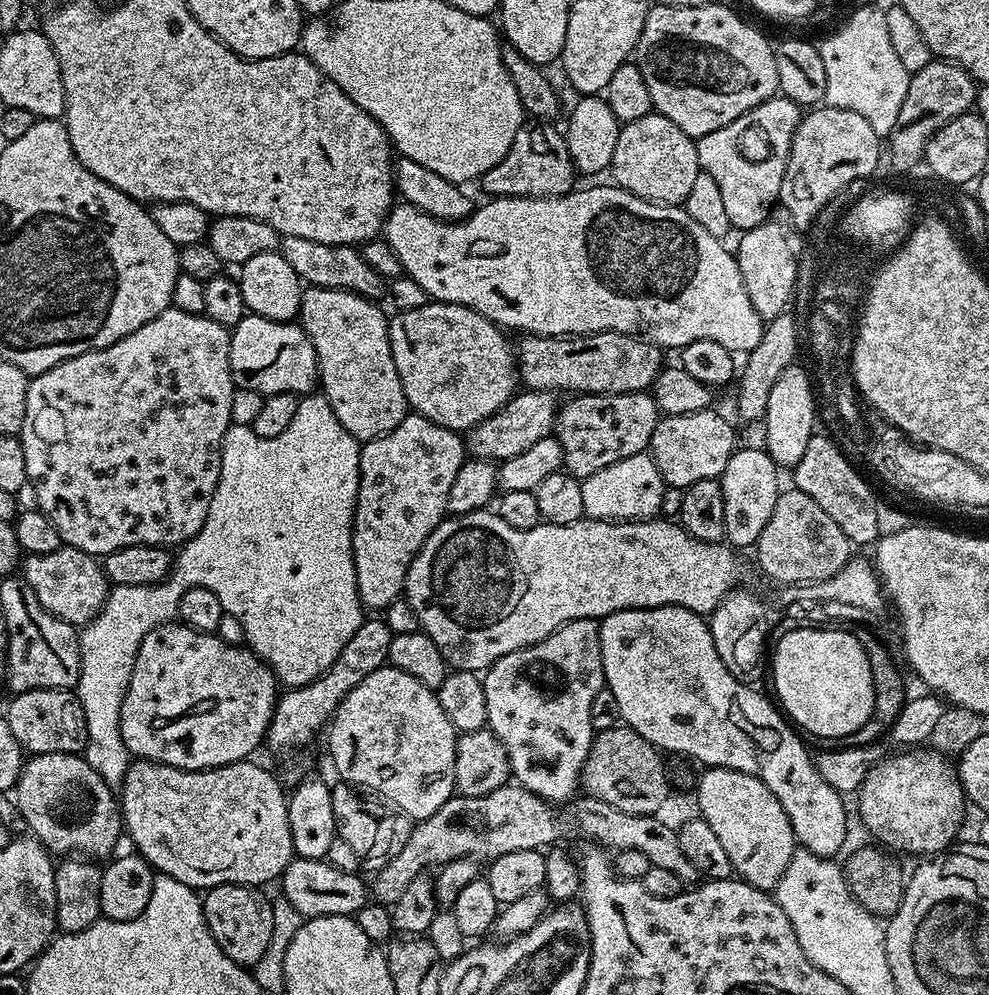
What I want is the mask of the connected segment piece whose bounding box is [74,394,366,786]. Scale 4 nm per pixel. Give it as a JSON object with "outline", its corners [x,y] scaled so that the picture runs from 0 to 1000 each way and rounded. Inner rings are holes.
{"outline":[[[327,396],[308,397],[303,402],[301,416],[297,416],[297,424],[293,424],[293,428],[289,428],[289,432],[285,436],[281,436],[281,440],[265,440],[261,436],[257,436],[254,428],[241,428],[236,425],[231,427],[222,449],[220,488],[216,492],[216,501],[212,501],[212,513],[208,517],[208,525],[204,529],[204,533],[200,533],[200,537],[196,541],[186,544],[184,550],[177,556],[174,574],[170,576],[170,582],[160,587],[114,590],[110,594],[101,616],[90,627],[84,628],[80,632],[81,680],[75,694],[80,699],[83,714],[87,718],[87,750],[83,759],[87,766],[91,766],[91,770],[95,770],[95,774],[99,774],[99,778],[103,778],[103,782],[108,788],[114,790],[124,788],[125,779],[131,767],[129,751],[123,746],[121,711],[127,702],[127,693],[131,689],[131,677],[135,673],[135,661],[140,657],[140,649],[152,633],[156,633],[161,627],[168,627],[179,622],[180,605],[184,605],[184,597],[188,597],[188,593],[192,593],[196,589],[216,593],[216,597],[220,597],[220,605],[224,605],[228,616],[241,621],[241,625],[245,625],[250,650],[254,651],[275,672],[280,684],[288,692],[303,691],[306,687],[320,683],[336,668],[338,661],[342,661],[342,657],[346,657],[346,649],[350,649],[350,645],[354,645],[358,633],[362,633],[362,629],[370,621],[370,612],[365,607],[362,597],[358,557],[356,556],[356,518],[360,512],[360,497],[364,483],[364,447],[365,443],[357,440],[342,424],[334,404]]]}

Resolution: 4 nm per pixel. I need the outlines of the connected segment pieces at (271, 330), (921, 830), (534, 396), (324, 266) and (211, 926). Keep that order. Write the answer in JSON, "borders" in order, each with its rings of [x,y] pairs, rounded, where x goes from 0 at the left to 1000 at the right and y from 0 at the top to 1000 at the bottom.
{"borders":[[[[249,316],[233,334],[233,376],[238,389],[261,392],[270,400],[286,394],[314,395],[324,373],[317,348],[302,325]]],[[[927,750],[921,754],[910,754],[894,761],[876,778],[872,790],[865,801],[870,824],[882,836],[890,836],[893,847],[907,857],[919,856],[926,862],[941,862],[964,851],[963,843],[975,824],[977,801],[971,788],[971,778],[966,767],[963,768],[953,756],[938,750]]],[[[526,392],[519,397],[514,406],[495,420],[483,424],[471,438],[471,450],[478,459],[498,464],[509,464],[536,452],[540,444],[559,437],[562,429],[564,402],[557,394]]],[[[289,237],[284,240],[281,252],[289,259],[289,263],[293,263],[297,275],[301,275],[308,286],[316,289],[345,289],[373,299],[389,296],[389,281],[382,275],[382,271],[372,266],[367,252],[359,248],[351,245],[323,245],[313,243],[313,239]]],[[[225,888],[205,897],[204,908],[208,931],[224,956],[239,969],[254,971],[265,963],[269,951],[273,951],[273,939],[277,936],[275,905],[267,902],[262,891],[250,888]]]]}

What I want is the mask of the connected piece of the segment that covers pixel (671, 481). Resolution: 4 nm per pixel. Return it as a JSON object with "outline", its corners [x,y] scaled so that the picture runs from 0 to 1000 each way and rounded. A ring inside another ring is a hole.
{"outline":[[[713,412],[685,418],[668,417],[659,437],[657,457],[674,489],[693,491],[702,484],[727,480],[745,449],[739,424],[727,418],[724,412]]]}

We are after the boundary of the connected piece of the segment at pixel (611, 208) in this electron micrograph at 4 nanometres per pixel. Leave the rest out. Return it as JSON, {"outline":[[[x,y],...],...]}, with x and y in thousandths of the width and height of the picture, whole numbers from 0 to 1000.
{"outline":[[[616,187],[616,189],[586,189],[583,188],[577,193],[573,193],[571,197],[503,197],[494,200],[494,205],[489,205],[480,210],[472,221],[444,221],[435,215],[431,215],[426,209],[420,209],[417,205],[407,203],[401,204],[393,213],[391,221],[388,223],[386,230],[387,240],[391,241],[392,246],[398,251],[398,255],[402,255],[402,261],[406,263],[408,268],[408,276],[419,279],[419,283],[423,283],[423,287],[427,287],[427,291],[431,291],[431,295],[441,304],[446,306],[466,306],[475,312],[479,312],[483,316],[487,316],[491,321],[497,323],[498,326],[507,331],[523,330],[526,336],[537,336],[539,338],[596,338],[602,334],[628,334],[634,338],[646,338],[652,342],[659,343],[660,346],[668,351],[687,352],[693,350],[698,344],[706,344],[707,342],[717,342],[718,344],[727,344],[730,348],[734,348],[734,352],[738,352],[742,356],[755,356],[762,352],[762,348],[766,348],[766,344],[770,344],[770,336],[772,335],[774,323],[766,316],[766,312],[762,312],[762,304],[758,304],[758,295],[754,295],[754,287],[750,283],[750,275],[746,271],[746,263],[743,256],[739,252],[736,253],[731,249],[729,238],[720,237],[714,231],[710,231],[710,227],[706,227],[706,223],[702,223],[702,219],[698,219],[698,215],[692,212],[691,208],[680,207],[677,205],[659,205],[656,201],[645,199],[641,195],[637,195],[633,191]]]}

